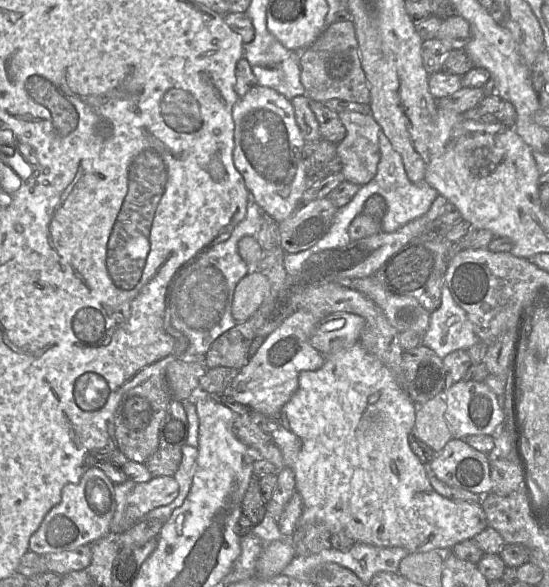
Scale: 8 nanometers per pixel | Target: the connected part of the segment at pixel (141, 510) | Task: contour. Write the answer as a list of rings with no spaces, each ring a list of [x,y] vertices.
[[[173,476],[153,477],[145,483],[137,483],[126,498],[127,521],[142,521],[150,511],[170,504],[179,493],[179,484]]]

